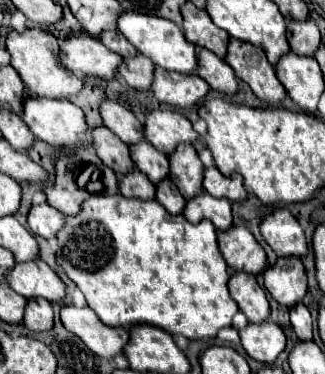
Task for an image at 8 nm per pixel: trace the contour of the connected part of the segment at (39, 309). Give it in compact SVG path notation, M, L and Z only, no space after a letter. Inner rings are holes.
M28 301L24 325L30 331L50 331L54 327L54 311L48 301Z

